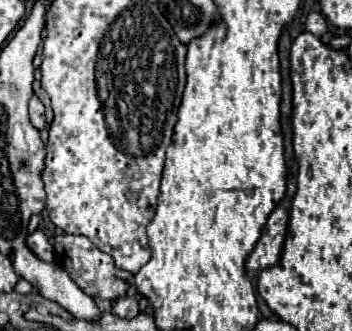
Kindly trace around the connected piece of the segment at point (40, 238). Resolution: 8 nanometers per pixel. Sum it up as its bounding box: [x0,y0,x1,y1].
[26,230,54,262]

